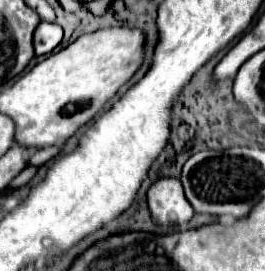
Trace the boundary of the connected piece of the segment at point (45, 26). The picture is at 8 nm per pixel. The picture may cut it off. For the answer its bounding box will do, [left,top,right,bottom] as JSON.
[34,23,62,55]

